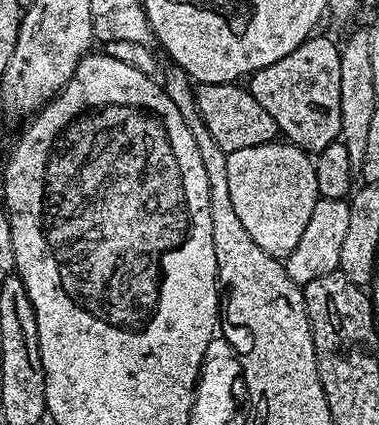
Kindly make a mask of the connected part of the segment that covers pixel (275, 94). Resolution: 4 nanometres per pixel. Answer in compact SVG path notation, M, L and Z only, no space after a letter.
M311 36L296 52L276 60L268 68L260 68L248 79L250 95L276 120L279 131L293 145L307 152L328 148L339 141L340 128L340 56L339 43L330 38Z

